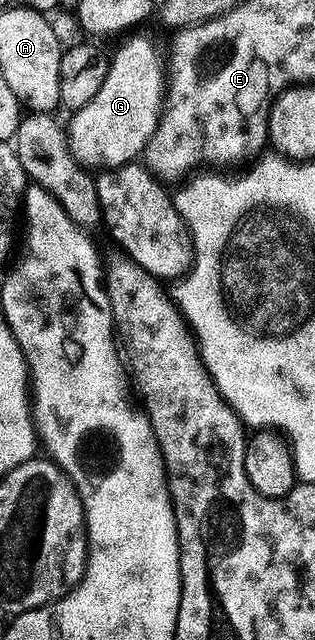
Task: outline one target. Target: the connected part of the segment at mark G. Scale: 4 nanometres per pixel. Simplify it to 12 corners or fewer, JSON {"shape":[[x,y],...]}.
{"shape":[[127,40],[66,125],[91,170],[130,164],[165,100],[155,48]]}

